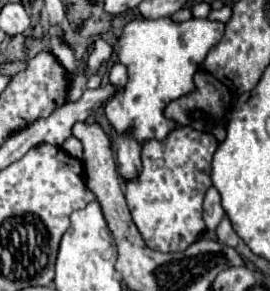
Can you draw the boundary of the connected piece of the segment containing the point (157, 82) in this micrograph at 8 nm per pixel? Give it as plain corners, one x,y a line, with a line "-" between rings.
170,17
130,21
118,39
118,61
128,67
130,79
124,93
106,103
106,117
114,129
134,129
138,143
148,139
162,141
176,127
174,121
164,117
164,107
194,91
192,77
206,59
206,53
222,39
222,33
224,23
210,19
190,19
184,23
174,23

